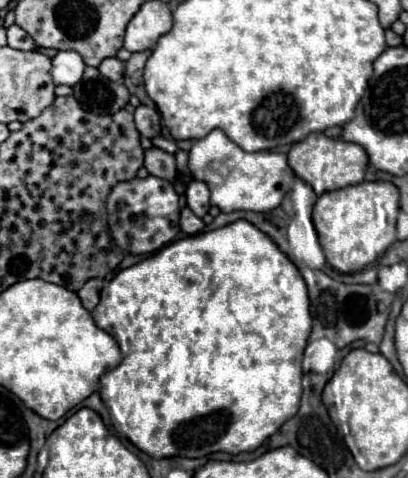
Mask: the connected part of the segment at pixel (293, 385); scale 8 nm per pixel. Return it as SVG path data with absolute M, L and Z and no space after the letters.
M237 220L217 230L201 232L195 236L187 236L181 240L171 242L169 246L161 248L153 256L121 270L115 278L101 291L100 302L93 310L93 320L105 332L115 336L119 348L127 352L121 364L107 374L101 376L101 400L109 408L111 416L121 424L123 434L143 452L153 458L171 458L171 456L185 456L185 458L201 458L213 452L253 452L257 450L271 434L275 434L283 422L293 418L299 410L301 398L301 358L307 346L307 338L311 334L311 314L309 314L309 296L303 276L299 274L297 266L279 250L279 246L261 230L257 230L247 220Z

